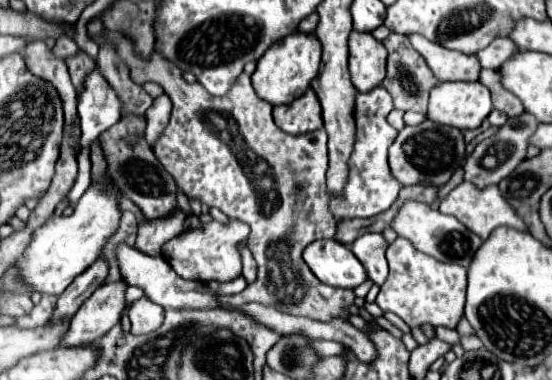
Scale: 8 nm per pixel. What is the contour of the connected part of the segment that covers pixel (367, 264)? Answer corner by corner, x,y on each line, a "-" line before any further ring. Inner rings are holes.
366,233
352,243
352,253
364,265
368,279
374,285
382,285
388,277
388,261
386,261
386,239
380,233

